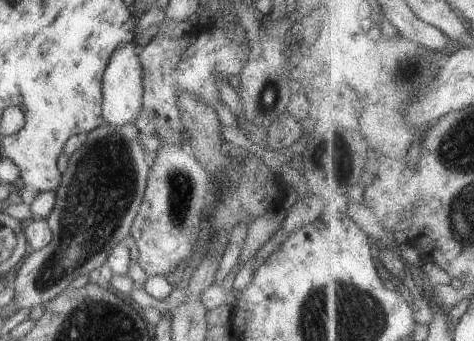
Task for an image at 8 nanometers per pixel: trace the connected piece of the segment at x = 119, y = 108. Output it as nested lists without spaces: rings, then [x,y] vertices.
[[[136,42],[119,45],[107,63],[102,77],[102,113],[104,121],[121,127],[134,123],[143,107],[144,83],[139,45]]]

